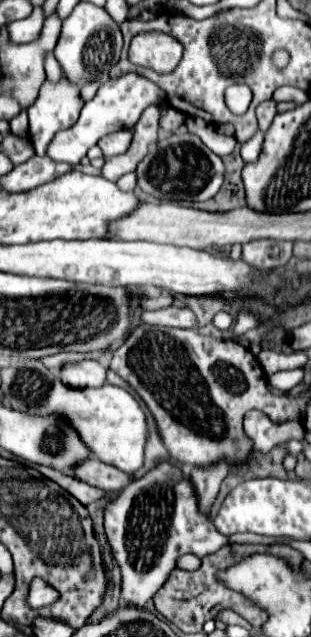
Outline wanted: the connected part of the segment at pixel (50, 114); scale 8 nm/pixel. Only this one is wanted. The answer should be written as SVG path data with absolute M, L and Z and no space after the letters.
M62 77L60 81L44 81L40 87L40 95L36 99L36 103L32 107L28 107L28 117L30 117L30 139L34 143L36 155L46 155L46 147L52 141L52 137L62 131L68 129L76 123L78 113L82 109L84 101L80 97L80 85L72 85L72 81L68 81L66 77Z

